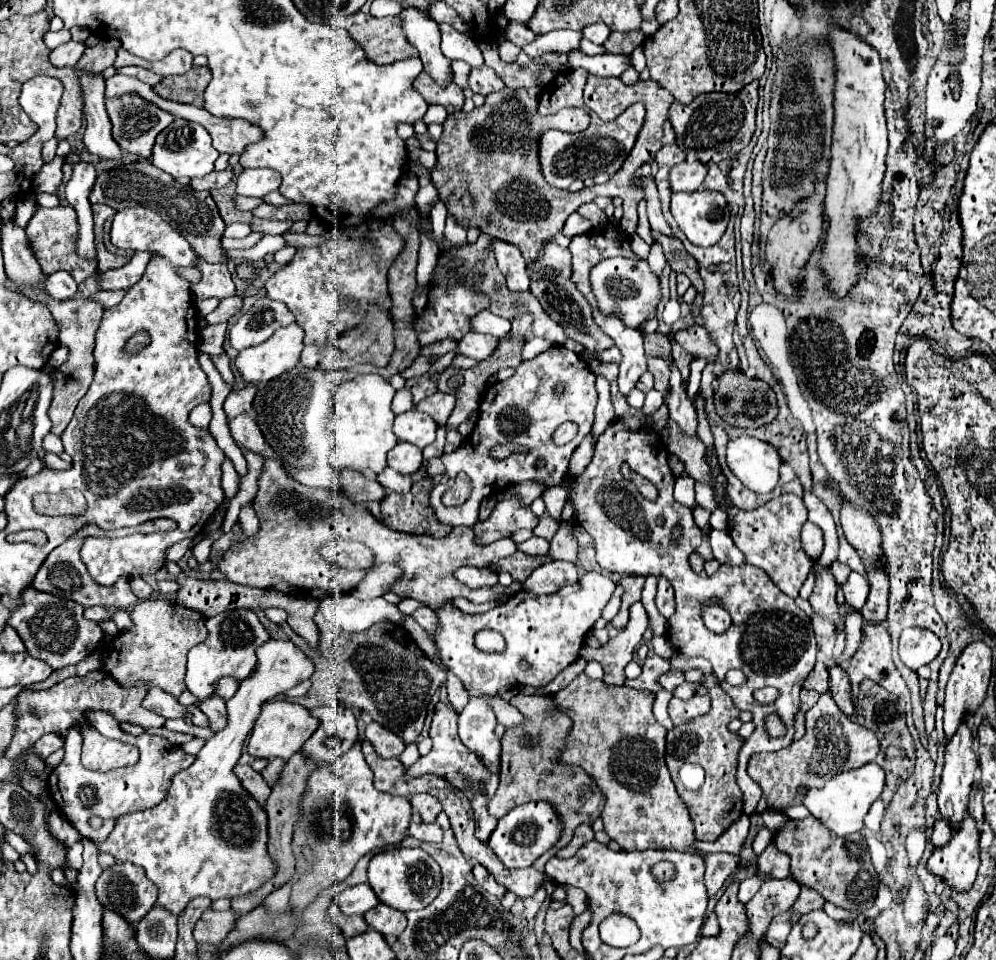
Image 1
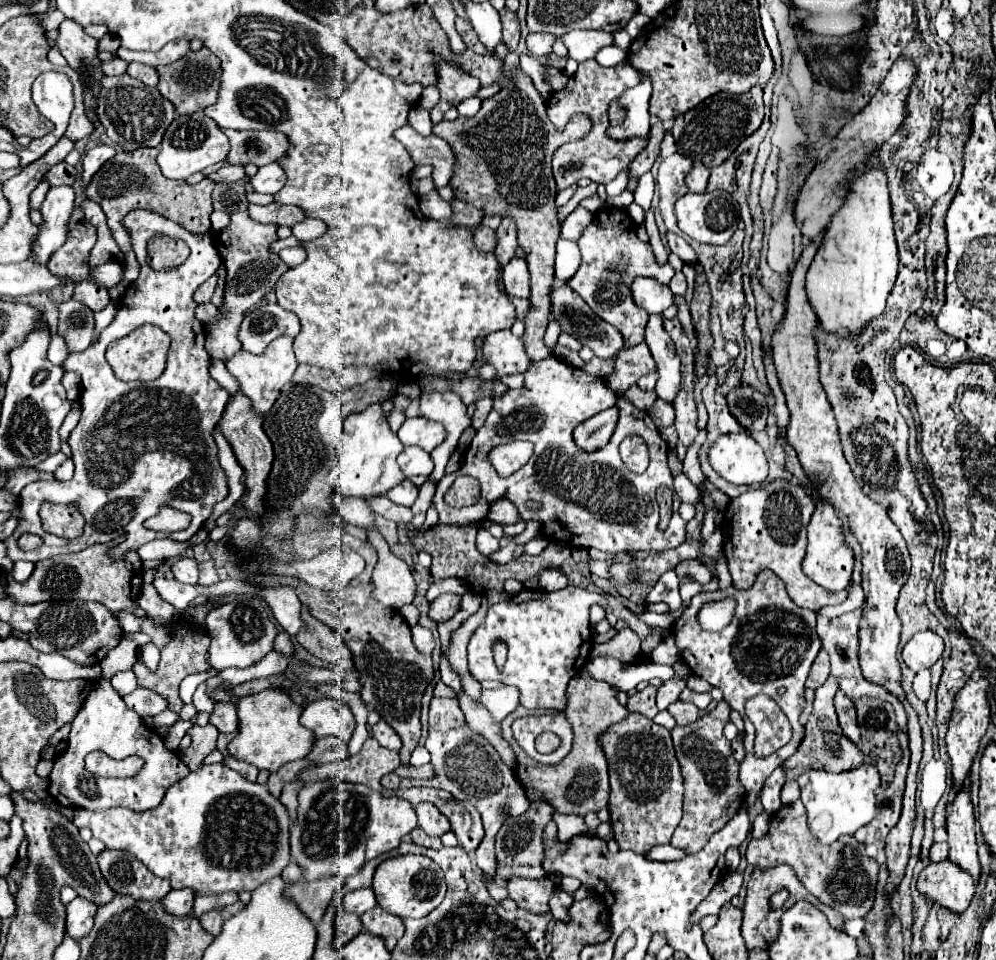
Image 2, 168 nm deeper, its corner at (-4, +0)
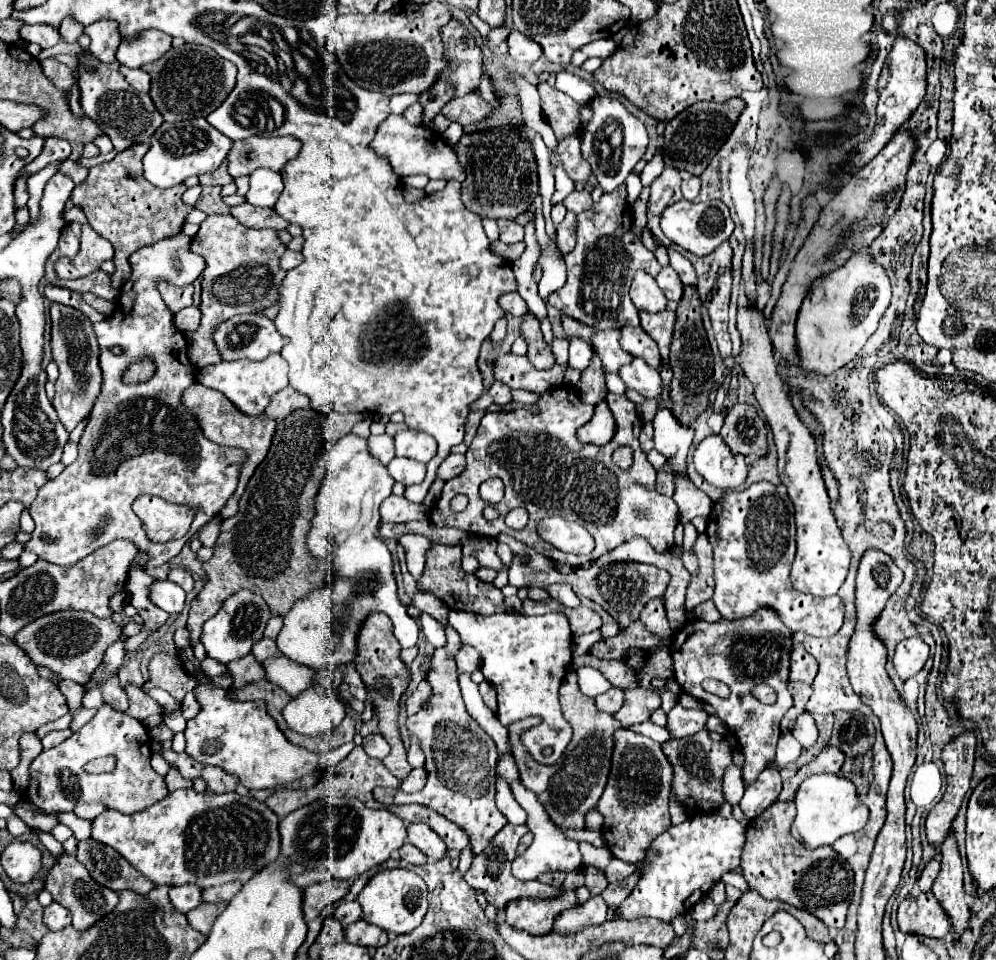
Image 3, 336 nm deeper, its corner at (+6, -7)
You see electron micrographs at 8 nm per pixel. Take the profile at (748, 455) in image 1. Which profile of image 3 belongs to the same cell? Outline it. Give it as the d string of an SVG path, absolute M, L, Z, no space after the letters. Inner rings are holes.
M708 436L696 446L694 464L706 482L722 490L740 488L748 474L744 456L732 454L720 436Z

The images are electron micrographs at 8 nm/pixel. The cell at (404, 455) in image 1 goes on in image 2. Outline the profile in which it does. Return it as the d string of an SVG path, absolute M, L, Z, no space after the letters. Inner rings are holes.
M404 447L404 451L398 455L398 465L408 479L414 475L428 477L434 469L430 453L422 451L420 447Z

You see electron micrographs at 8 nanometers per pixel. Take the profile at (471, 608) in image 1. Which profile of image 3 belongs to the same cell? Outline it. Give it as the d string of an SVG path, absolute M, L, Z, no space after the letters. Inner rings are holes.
M448 626L446 628L448 644L444 648L438 648L432 656L432 670L428 674L428 682L432 686L430 698L424 702L422 710L406 720L406 726L410 732L414 732L420 738L422 750L426 754L426 774L428 782L426 788L418 794L406 794L406 792L390 792L390 798L386 798L386 790L378 788L374 790L374 798L388 804L426 804L428 808L448 816L448 820L454 820L468 836L474 852L482 852L488 842L498 834L498 830L504 828L506 818L496 808L494 796L496 796L496 744L494 740L480 728L480 724L466 712L458 676L456 676L456 640L458 634Z

